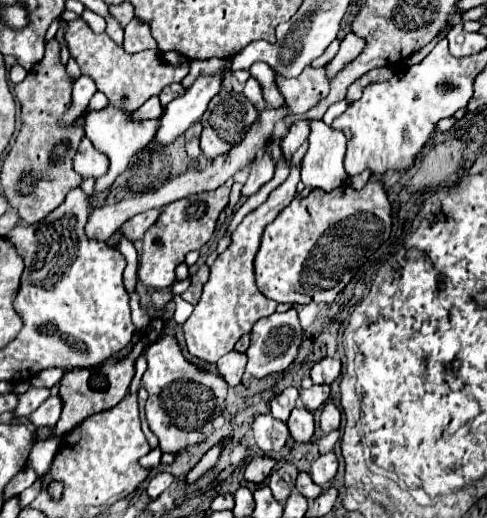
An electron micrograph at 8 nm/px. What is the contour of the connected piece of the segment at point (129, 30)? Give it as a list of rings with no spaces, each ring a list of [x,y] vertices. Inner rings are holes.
[[[133,18],[133,20],[125,26],[123,48],[125,48],[125,52],[137,53],[141,52],[141,50],[157,48],[157,42],[153,40],[153,36],[151,36],[149,28],[145,26],[145,22],[139,22],[137,18]]]

